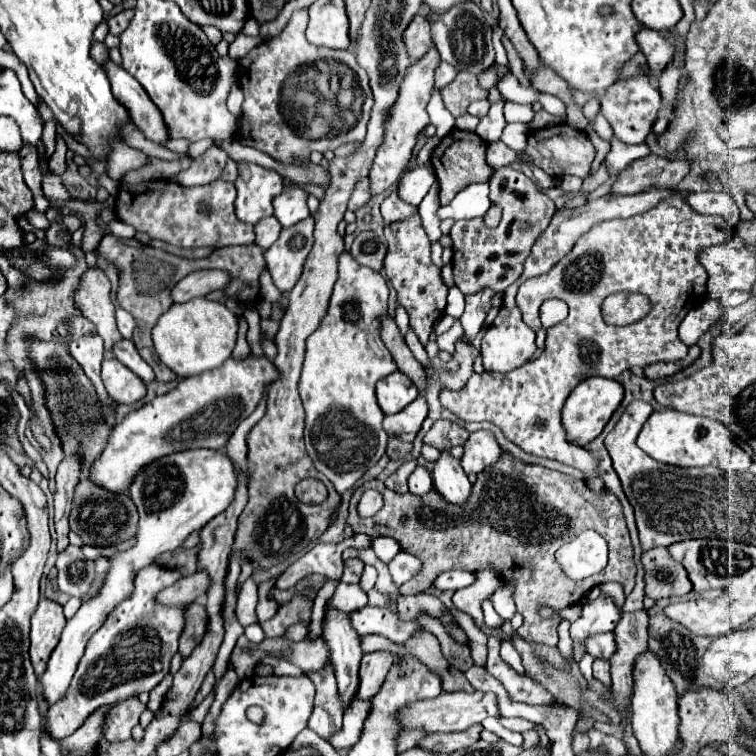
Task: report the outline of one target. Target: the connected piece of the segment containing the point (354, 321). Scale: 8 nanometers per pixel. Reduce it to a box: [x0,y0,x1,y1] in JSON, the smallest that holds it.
[299,251,397,495]

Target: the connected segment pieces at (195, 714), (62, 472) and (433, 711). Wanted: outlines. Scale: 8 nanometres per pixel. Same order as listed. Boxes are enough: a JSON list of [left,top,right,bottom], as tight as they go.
[[191,687,215,723],[55,457,81,551],[401,693,499,733]]

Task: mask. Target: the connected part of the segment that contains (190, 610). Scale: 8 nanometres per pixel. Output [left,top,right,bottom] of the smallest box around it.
[179,603,207,657]

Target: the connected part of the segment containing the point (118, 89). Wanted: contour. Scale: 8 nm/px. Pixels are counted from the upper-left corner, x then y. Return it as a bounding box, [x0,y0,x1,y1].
[105,61,171,145]

